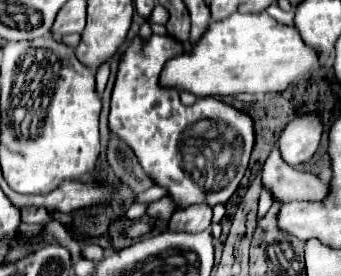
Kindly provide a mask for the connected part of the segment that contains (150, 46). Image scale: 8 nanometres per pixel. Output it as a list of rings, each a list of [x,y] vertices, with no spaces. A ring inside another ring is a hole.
[[[154,34],[146,46],[142,46],[140,38],[136,38],[130,44],[130,48],[126,50],[120,62],[114,92],[112,92],[112,106],[108,118],[110,132],[116,134],[128,148],[132,148],[140,166],[154,180],[154,184],[168,190],[168,196],[174,200],[176,210],[182,210],[190,204],[216,206],[226,202],[236,192],[246,172],[248,158],[254,146],[254,126],[248,114],[220,102],[218,98],[206,98],[206,100],[200,98],[194,106],[182,106],[178,92],[160,88],[158,78],[164,62],[180,52],[182,52],[182,44],[170,36]]]

